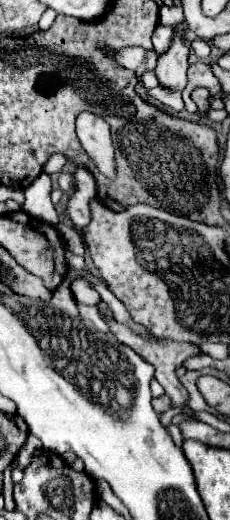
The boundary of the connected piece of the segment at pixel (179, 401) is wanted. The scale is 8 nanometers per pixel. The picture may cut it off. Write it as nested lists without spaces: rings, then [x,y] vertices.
[[[106,317],[106,323],[110,327],[110,333],[120,341],[132,347],[142,359],[152,363],[156,367],[156,381],[164,387],[166,395],[172,399],[174,407],[184,407],[188,399],[188,391],[182,387],[174,369],[184,363],[184,359],[198,355],[200,349],[194,343],[176,343],[168,339],[144,339],[138,333],[134,333],[128,325],[118,323],[114,319]]]

